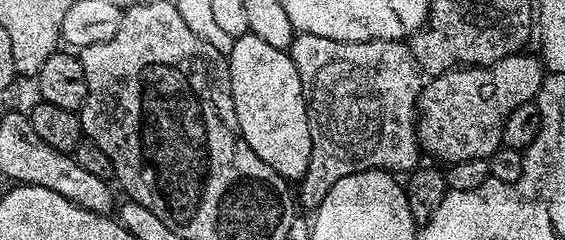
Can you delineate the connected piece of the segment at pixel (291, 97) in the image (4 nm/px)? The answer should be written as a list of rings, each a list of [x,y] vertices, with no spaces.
[[[249,34],[233,39],[226,59],[234,110],[245,142],[279,176],[289,182],[299,182],[308,169],[312,139],[308,103],[304,101],[302,82],[291,55],[285,49],[270,46],[270,42],[262,42],[262,38]]]

